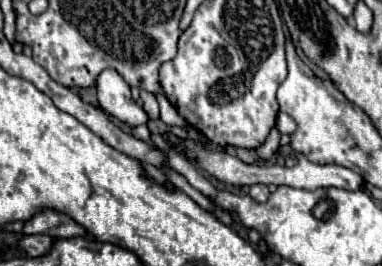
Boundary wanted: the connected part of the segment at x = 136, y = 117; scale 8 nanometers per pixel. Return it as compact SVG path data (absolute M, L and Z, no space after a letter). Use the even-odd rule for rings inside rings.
M104 69L96 77L98 103L104 111L128 125L148 123L148 115L130 97L130 87L116 69Z

